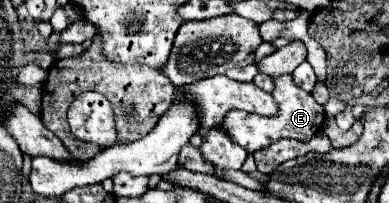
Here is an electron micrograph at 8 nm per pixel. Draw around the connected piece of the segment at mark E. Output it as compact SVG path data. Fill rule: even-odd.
M280 75L274 77L274 91L272 97L278 105L278 113L264 117L264 115L252 115L252 113L240 113L240 111L232 111L228 113L228 117L224 117L222 121L222 129L232 137L234 143L242 145L248 153L254 153L258 149L264 149L268 145L272 145L278 139L298 139L298 141L308 141L312 139L316 133L322 131L324 127L324 107L320 103L316 103L316 99L306 93L304 89L300 89L292 75Z

